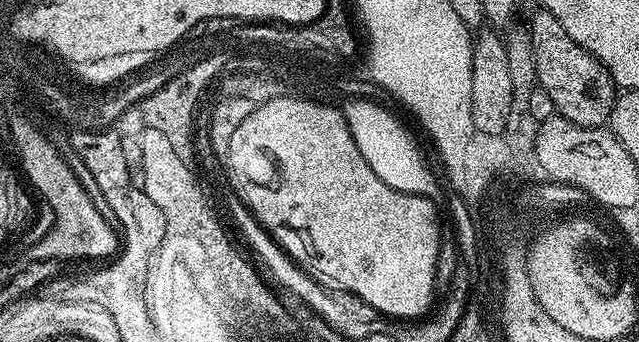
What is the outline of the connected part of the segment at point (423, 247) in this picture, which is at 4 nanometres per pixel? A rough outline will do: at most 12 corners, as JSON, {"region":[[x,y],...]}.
{"region":[[271,100],[229,137],[236,200],[313,278],[430,312],[437,205],[340,112]]}

